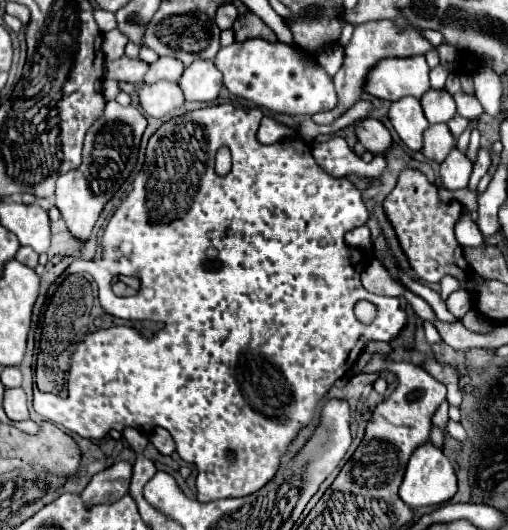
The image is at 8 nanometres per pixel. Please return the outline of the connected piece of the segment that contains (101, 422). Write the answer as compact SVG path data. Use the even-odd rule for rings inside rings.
M220 104L210 106L202 110L188 112L180 118L172 118L166 124L160 126L160 130L150 138L146 148L146 162L140 170L140 174L134 180L134 190L128 194L128 198L118 206L112 220L108 222L104 236L102 236L102 248L104 254L100 259L85 261L75 260L68 268L68 274L82 274L88 272L96 284L100 294L100 304L106 314L124 318L124 320L156 320L162 322L164 328L156 332L152 338L142 336L136 328L130 326L114 326L104 328L94 334L88 334L76 348L72 356L72 368L68 378L68 396L62 398L52 392L40 392L34 390L34 410L44 418L50 420L70 432L76 432L84 438L104 438L110 430L124 430L133 427L140 431L152 433L157 426L162 426L172 434L176 442L176 452L184 456L184 460L194 462L198 468L196 478L196 499L198 502L212 502L220 498L242 498L258 492L264 488L278 472L280 460L286 454L288 446L294 442L298 432L310 424L314 418L314 410L318 402L324 398L324 394L330 390L330 386L346 376L348 368L354 368L358 354L364 350L364 342L368 340L384 340L390 342L398 332L402 330L406 322L406 312L400 310L398 298L388 296L376 296L364 290L360 284L360 274L368 265L367 261L358 264L357 270L350 262L348 248L344 244L344 234L348 228L358 228L368 220L368 210L360 198L360 192L354 188L354 184L348 178L334 178L326 174L312 158L310 146L296 140L280 140L276 144L260 144L256 138L256 130L260 126L262 110L252 108L250 112L244 112L240 108L234 108L232 104ZM220 146L228 146L232 152L232 170L226 176L218 176L214 172L214 156ZM214 246L218 250L218 258L214 262L208 262L206 248ZM112 276L134 276L140 280L140 290L131 298L118 298L112 292ZM358 300L370 300L378 306L378 316L372 324L364 326L356 320L352 308ZM234 450L236 458L230 462L226 458L226 452Z

